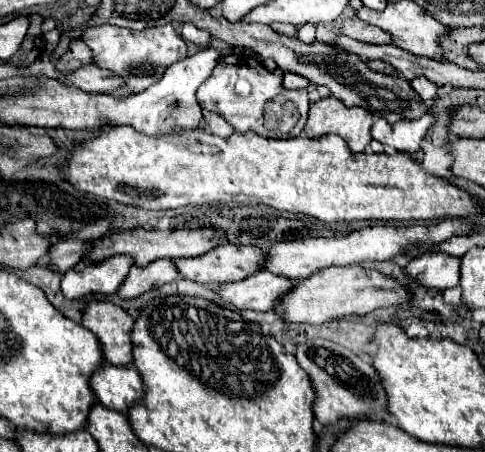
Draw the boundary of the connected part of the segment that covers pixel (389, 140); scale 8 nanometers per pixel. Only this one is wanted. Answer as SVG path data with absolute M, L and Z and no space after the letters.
M428 110L418 120L400 120L394 124L376 120L372 126L372 138L382 144L388 144L400 152L414 154L420 148L420 142L428 136L428 130L432 124L434 124L432 110Z

